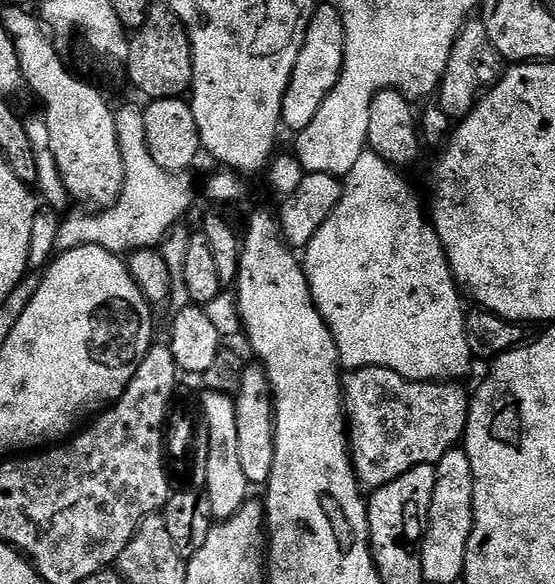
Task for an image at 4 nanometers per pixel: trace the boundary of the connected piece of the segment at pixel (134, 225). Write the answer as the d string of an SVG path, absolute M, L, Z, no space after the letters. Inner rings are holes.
M138 104L124 105L115 110L117 139L125 163L125 181L115 202L99 211L72 213L63 218L58 231L56 248L60 253L83 245L97 245L117 255L130 255L137 249L159 246L181 223L188 208L196 201L193 174L167 173L150 155L146 143L144 111Z

